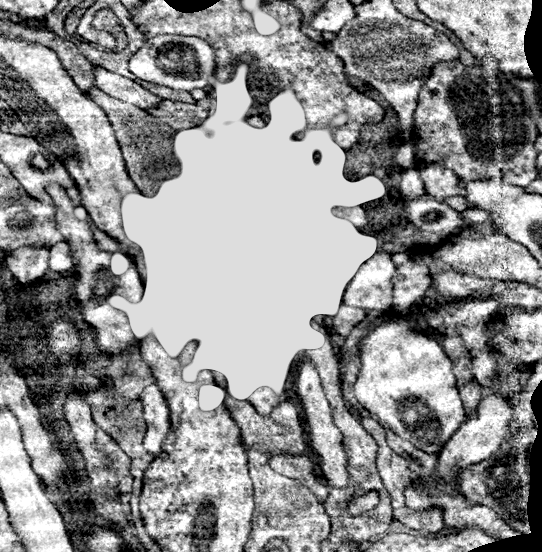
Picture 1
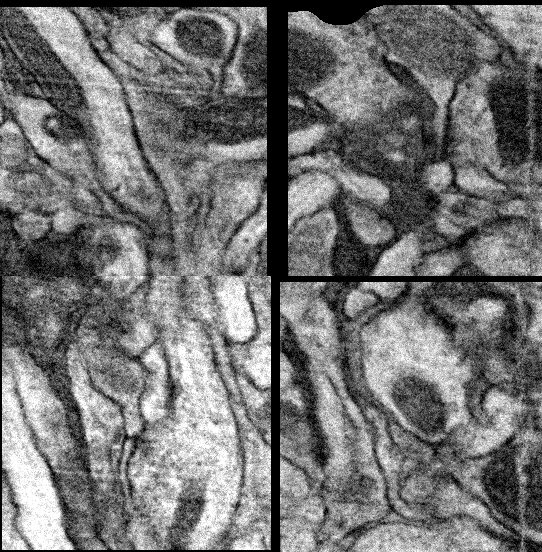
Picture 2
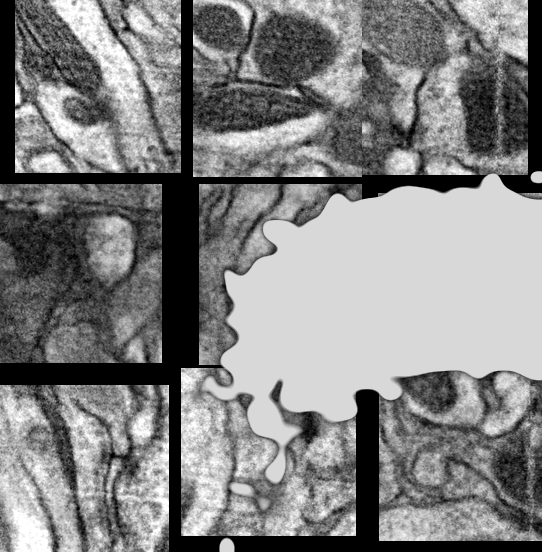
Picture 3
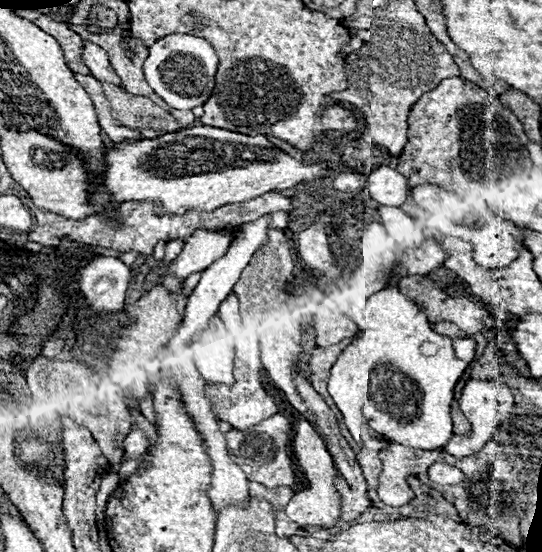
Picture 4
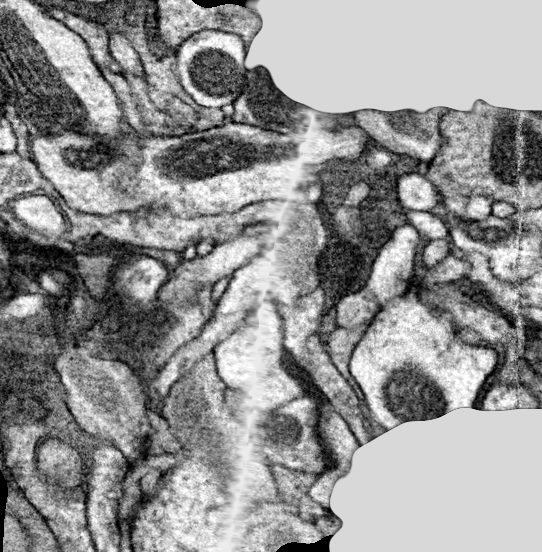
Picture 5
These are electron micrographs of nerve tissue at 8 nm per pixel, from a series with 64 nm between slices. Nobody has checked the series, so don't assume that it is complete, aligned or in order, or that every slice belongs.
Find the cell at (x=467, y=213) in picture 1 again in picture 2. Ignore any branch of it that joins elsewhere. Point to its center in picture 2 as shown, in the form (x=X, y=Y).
(x=518, y=208)

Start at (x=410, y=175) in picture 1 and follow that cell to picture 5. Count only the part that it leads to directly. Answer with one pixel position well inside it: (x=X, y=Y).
(x=415, y=193)

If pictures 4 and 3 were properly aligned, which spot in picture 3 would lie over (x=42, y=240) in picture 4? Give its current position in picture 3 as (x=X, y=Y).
(x=51, y=201)

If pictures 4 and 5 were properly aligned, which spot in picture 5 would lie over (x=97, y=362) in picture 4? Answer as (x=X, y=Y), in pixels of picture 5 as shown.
(x=130, y=359)

